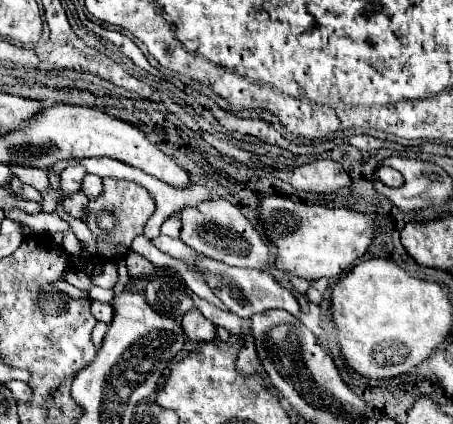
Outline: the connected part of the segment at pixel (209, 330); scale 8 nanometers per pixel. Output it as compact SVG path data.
M192 309L188 311L184 317L182 317L182 323L180 327L184 329L184 335L190 339L190 341L196 341L196 343L208 343L208 341L214 341L216 339L216 327L202 317L200 311Z

